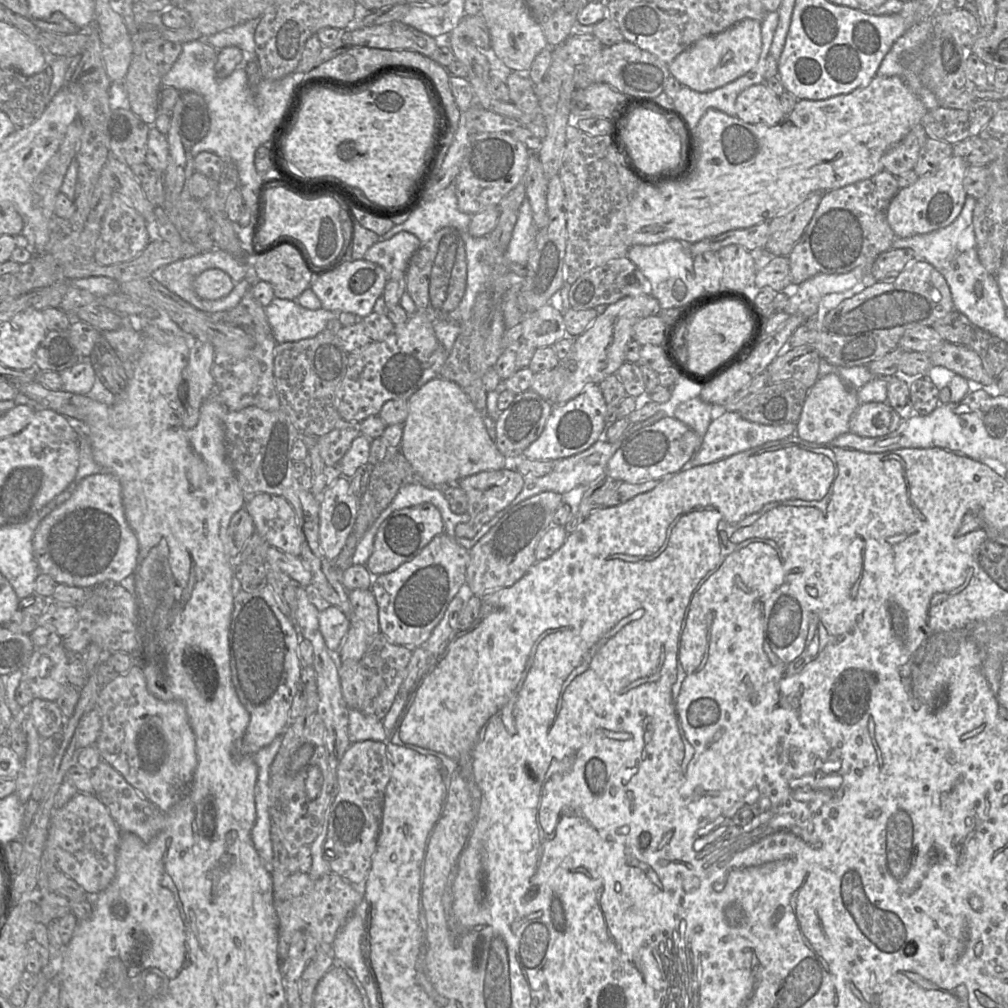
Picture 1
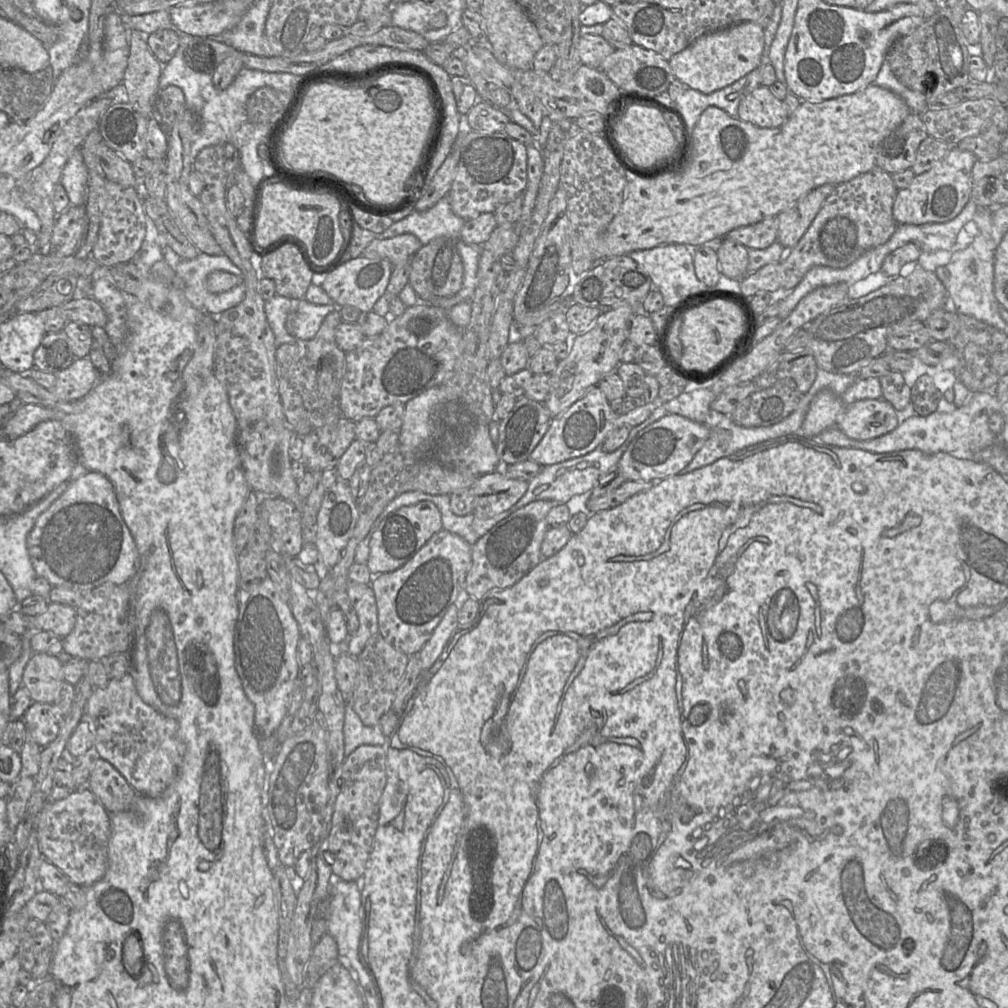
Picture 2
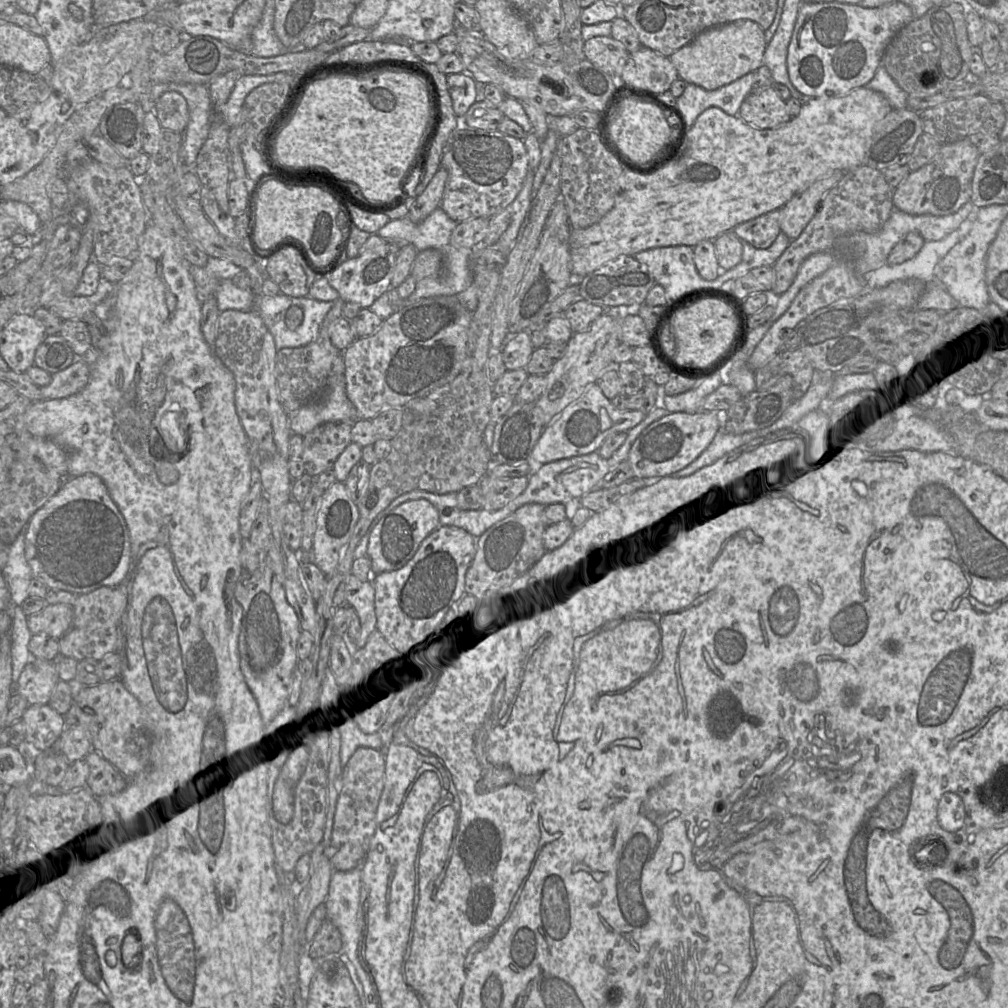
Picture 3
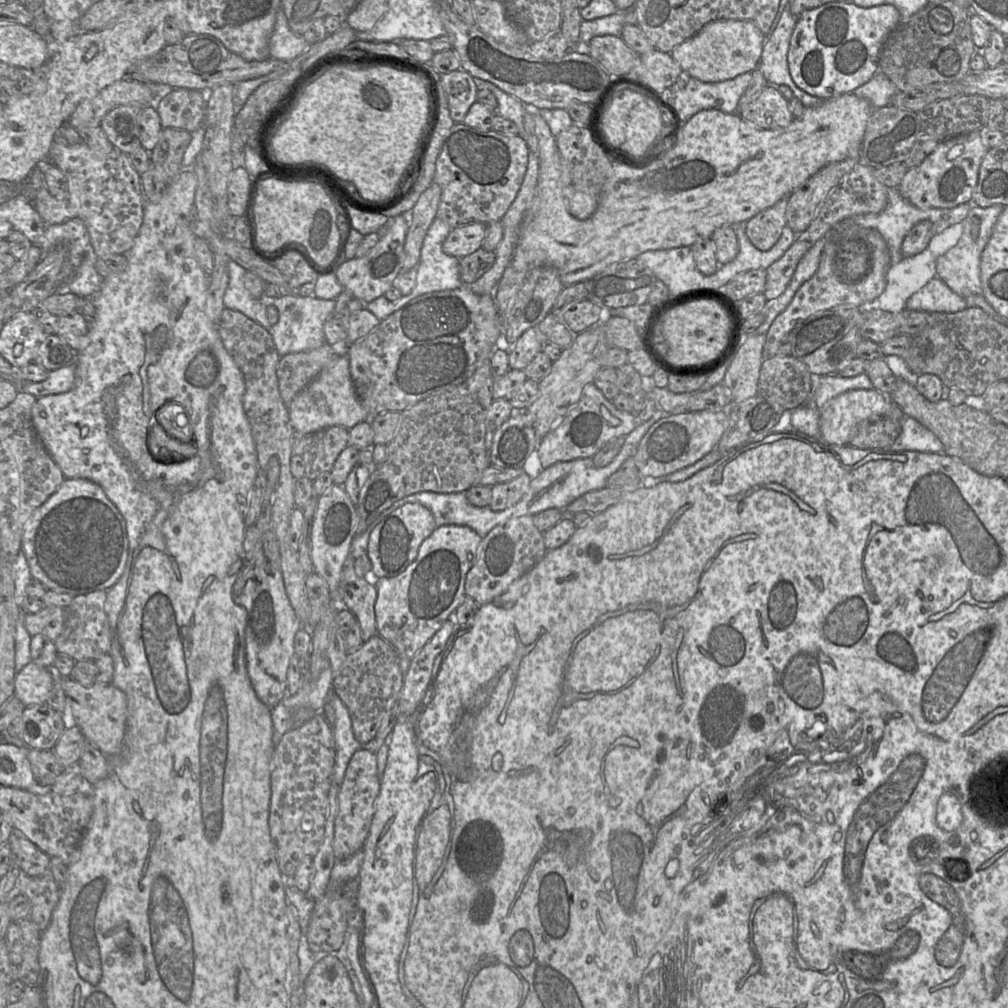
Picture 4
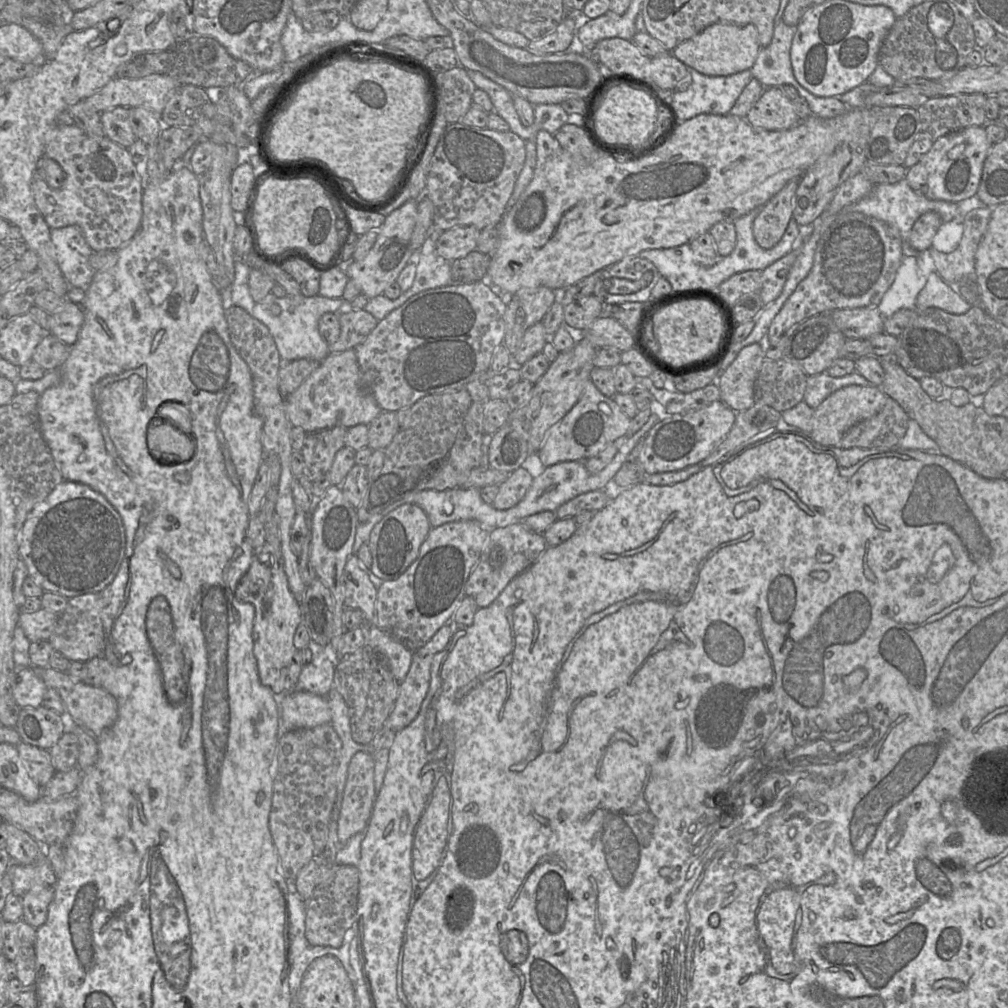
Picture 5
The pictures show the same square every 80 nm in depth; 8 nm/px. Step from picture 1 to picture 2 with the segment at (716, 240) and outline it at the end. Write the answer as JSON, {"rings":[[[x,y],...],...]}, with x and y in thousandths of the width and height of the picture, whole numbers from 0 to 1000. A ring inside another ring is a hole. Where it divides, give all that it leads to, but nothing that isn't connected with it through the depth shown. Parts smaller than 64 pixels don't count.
{"rings":[[[766,214],[752,221],[728,227],[718,236],[732,239],[741,246],[759,247],[771,239],[771,229],[772,218],[770,214]]]}

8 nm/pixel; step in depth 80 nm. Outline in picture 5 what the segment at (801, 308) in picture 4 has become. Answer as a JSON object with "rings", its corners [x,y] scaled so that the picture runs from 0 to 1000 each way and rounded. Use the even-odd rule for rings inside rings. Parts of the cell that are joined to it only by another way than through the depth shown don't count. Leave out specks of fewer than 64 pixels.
{"rings":[[[832,211],[812,239],[805,269],[766,317],[761,338],[771,337],[788,323],[814,311],[871,305],[887,280],[896,255],[889,227],[855,211]]]}

